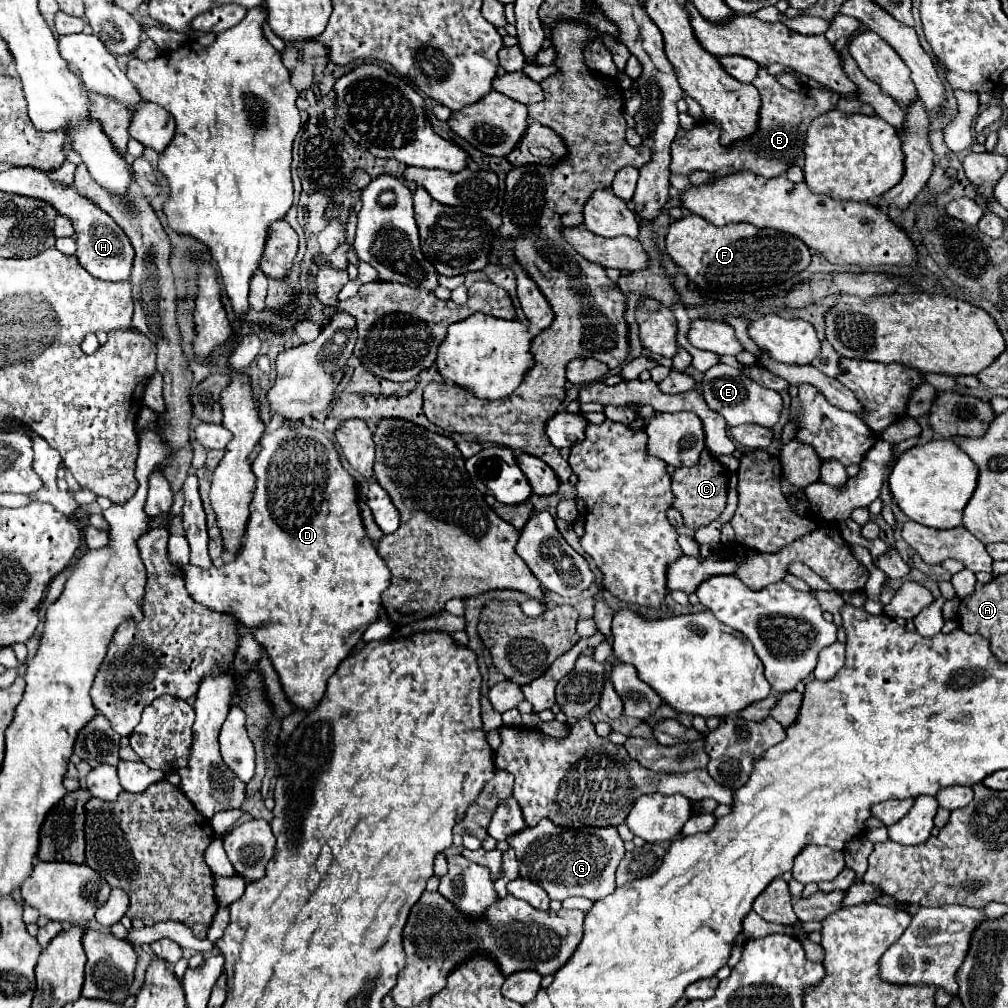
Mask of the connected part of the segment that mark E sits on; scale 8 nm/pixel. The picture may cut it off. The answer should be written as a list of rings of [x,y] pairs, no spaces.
[[[715,365],[709,371],[705,371],[701,381],[701,391],[707,401],[707,405],[721,413],[727,421],[727,425],[743,425],[743,423],[755,423],[761,427],[773,427],[779,419],[783,401],[781,395],[773,389],[761,387],[755,381],[747,379],[739,369],[733,369],[729,365]]]

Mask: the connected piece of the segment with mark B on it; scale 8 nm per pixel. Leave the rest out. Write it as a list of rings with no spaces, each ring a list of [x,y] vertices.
[[[761,67],[753,85],[757,87],[761,95],[761,123],[759,131],[751,137],[751,141],[743,141],[735,145],[733,149],[725,149],[719,145],[719,131],[715,125],[697,123],[693,129],[685,131],[679,129],[677,137],[671,145],[671,165],[669,171],[673,175],[689,177],[693,171],[707,171],[713,177],[733,175],[741,171],[753,171],[761,177],[775,177],[787,171],[793,163],[803,159],[803,135],[807,131],[807,125],[821,113],[827,113],[829,109],[837,107],[839,95],[833,91],[819,91],[819,89],[801,89],[801,91],[789,91],[785,89],[775,75],[767,71],[767,67]]]

